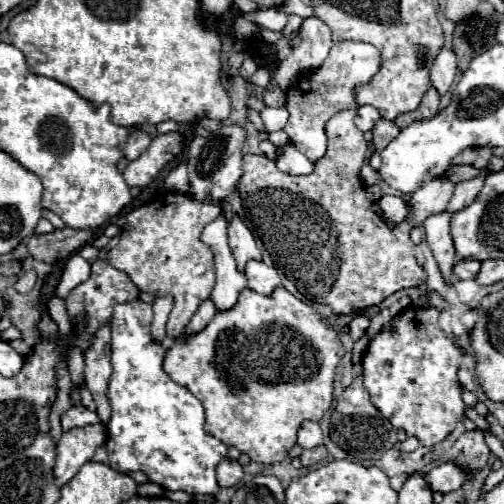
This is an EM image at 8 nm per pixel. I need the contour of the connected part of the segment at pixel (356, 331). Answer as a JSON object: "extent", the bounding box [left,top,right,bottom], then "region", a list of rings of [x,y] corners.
{"extent":[348,314,370,340],"region":[[[356,314],[356,316],[352,318],[352,322],[348,324],[348,326],[350,326],[350,336],[352,336],[352,340],[360,340],[360,338],[366,334],[368,324],[370,324],[368,316],[364,316],[364,314]]]}

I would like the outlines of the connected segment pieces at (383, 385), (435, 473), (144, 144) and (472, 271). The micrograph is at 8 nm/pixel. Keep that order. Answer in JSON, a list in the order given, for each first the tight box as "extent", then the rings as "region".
[{"extent":[362,306,466,446],"region":[[[434,306],[402,310],[390,320],[384,330],[374,334],[362,358],[364,386],[370,392],[372,404],[384,418],[390,420],[396,430],[404,430],[406,436],[418,438],[420,446],[436,446],[444,442],[456,430],[456,424],[462,422],[462,418],[466,416],[462,384],[458,380],[464,348],[438,326],[438,316],[440,310]]]},{"extent":[426,464,466,494],"region":[[[442,464],[430,470],[426,476],[428,476],[428,488],[440,494],[450,494],[454,490],[460,490],[460,486],[466,482],[466,474],[462,472],[462,468],[454,464]]]},{"extent":[124,130,150,162],"region":[[[134,130],[128,138],[128,142],[124,144],[124,158],[130,162],[130,160],[136,160],[136,156],[140,156],[150,144],[150,136],[142,130]]]},{"extent":[454,260,480,280],"region":[[[458,260],[456,266],[454,266],[454,274],[458,278],[462,278],[462,280],[464,278],[476,278],[478,270],[480,270],[480,262],[478,260]]]}]

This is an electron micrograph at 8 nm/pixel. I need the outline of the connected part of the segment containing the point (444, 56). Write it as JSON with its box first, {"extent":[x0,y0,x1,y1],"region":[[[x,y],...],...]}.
{"extent":[430,48,456,96],"region":[[[442,48],[442,52],[438,54],[438,58],[434,60],[434,66],[430,70],[430,86],[436,88],[436,92],[440,96],[444,96],[448,92],[448,88],[454,82],[456,76],[456,56],[452,50]]]}

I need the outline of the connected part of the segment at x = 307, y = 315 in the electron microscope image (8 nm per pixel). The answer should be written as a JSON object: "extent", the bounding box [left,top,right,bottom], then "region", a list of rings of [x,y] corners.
{"extent":[164,286,344,464],"region":[[[282,286],[272,296],[244,288],[234,308],[216,312],[204,330],[188,336],[182,334],[174,340],[164,358],[164,372],[202,402],[206,412],[204,430],[210,436],[238,448],[254,462],[276,464],[296,444],[302,422],[318,422],[330,410],[334,372],[342,356],[344,348],[336,330],[310,304],[304,304]]]}

